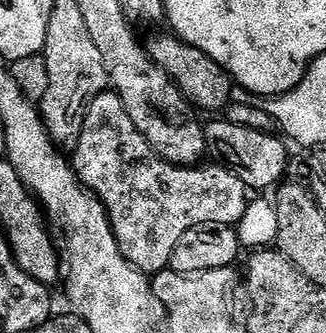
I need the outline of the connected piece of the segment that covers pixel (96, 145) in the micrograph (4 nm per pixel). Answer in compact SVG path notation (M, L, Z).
M90 114L83 119L76 152L70 158L72 171L108 211L114 236L120 241L120 250L128 257L130 265L137 266L145 275L155 275L158 268L167 267L171 263L172 250L178 244L178 240L182 240L182 236L186 236L191 230L216 228L212 226L235 227L240 223L249 199L244 198L246 187L235 173L231 174L228 170L219 170L216 166L204 164L199 168L169 169L168 183L160 182L159 176L150 167L132 162L131 156L124 151L124 138L116 127L114 115Z

